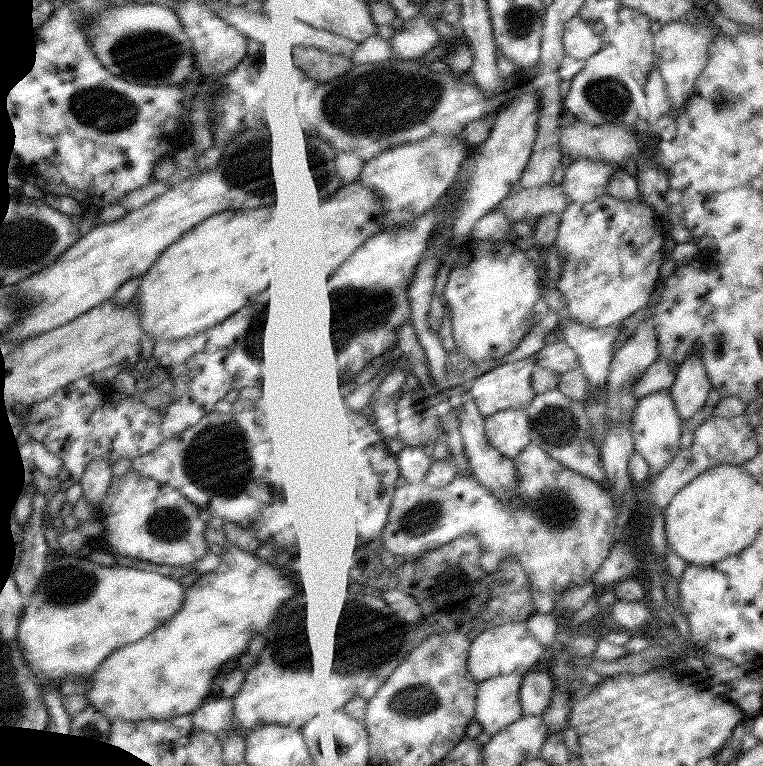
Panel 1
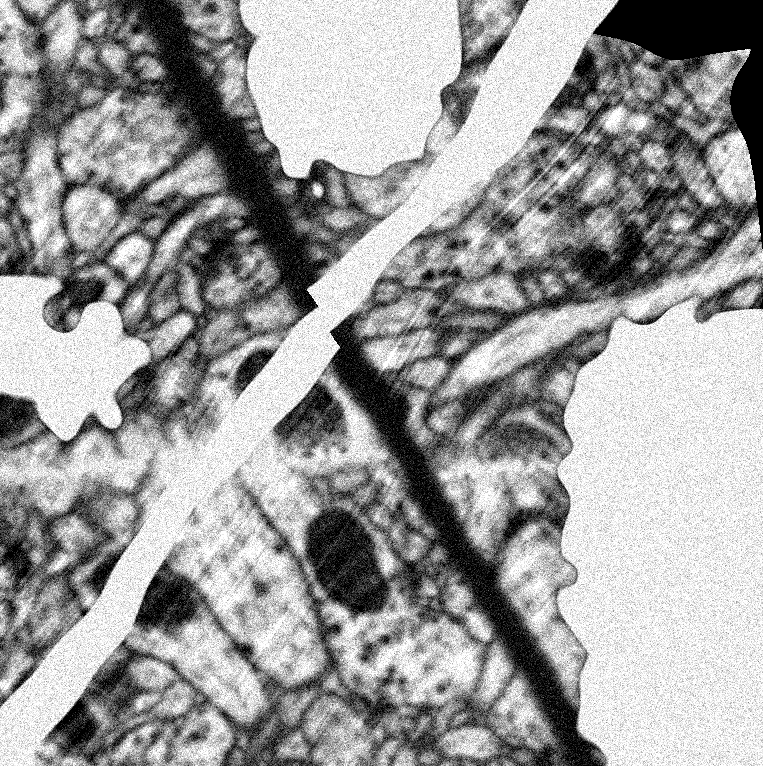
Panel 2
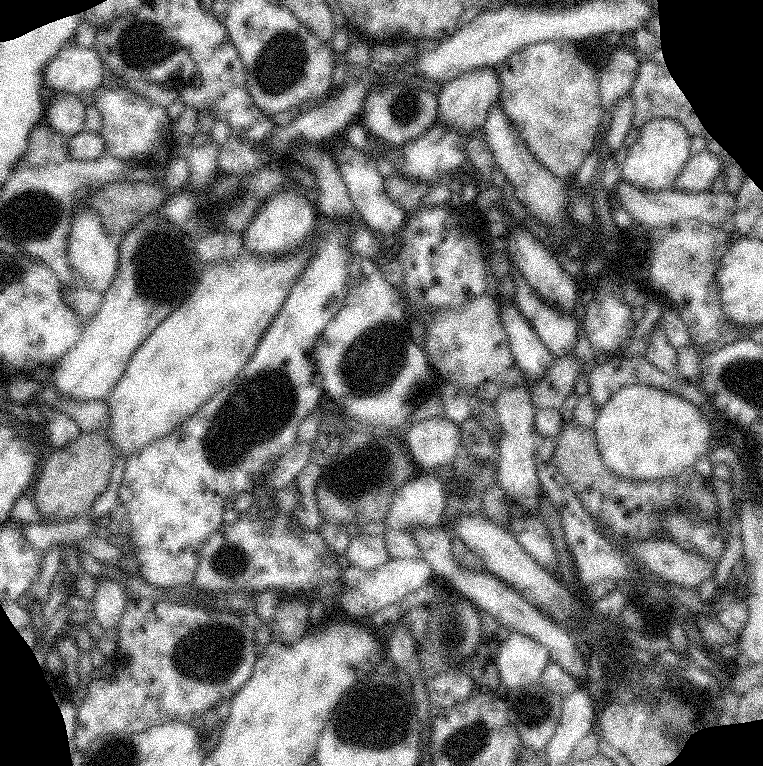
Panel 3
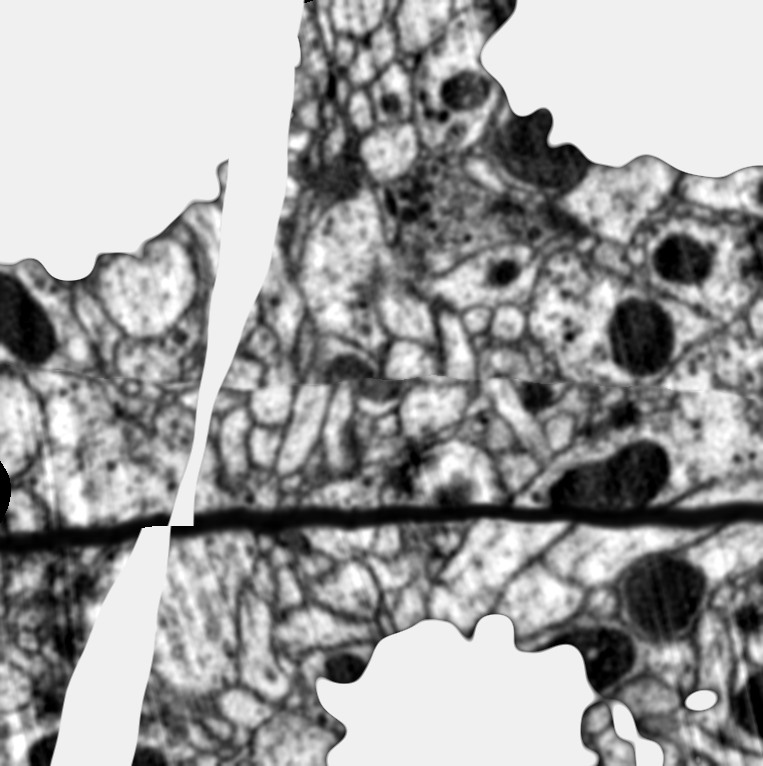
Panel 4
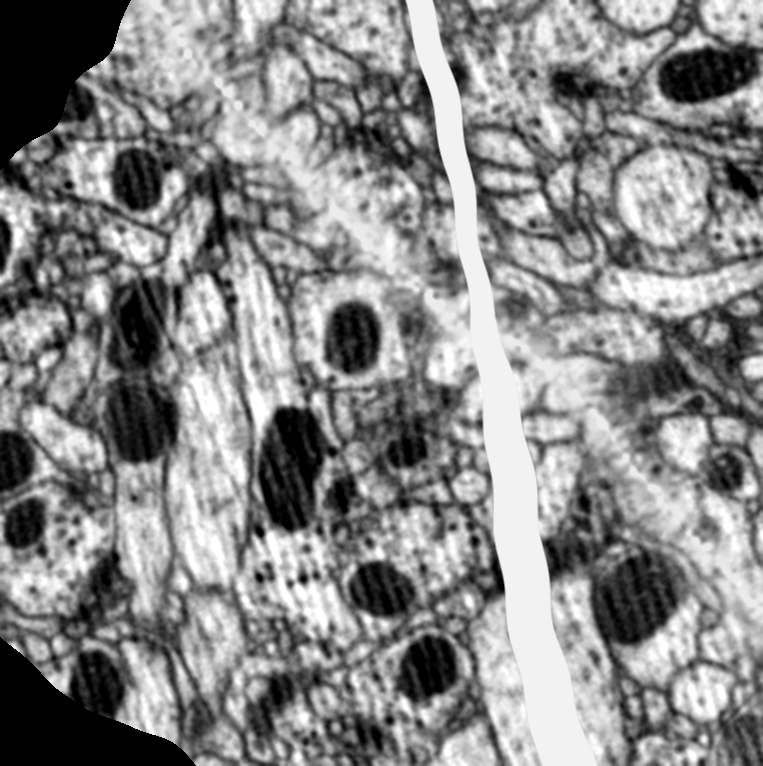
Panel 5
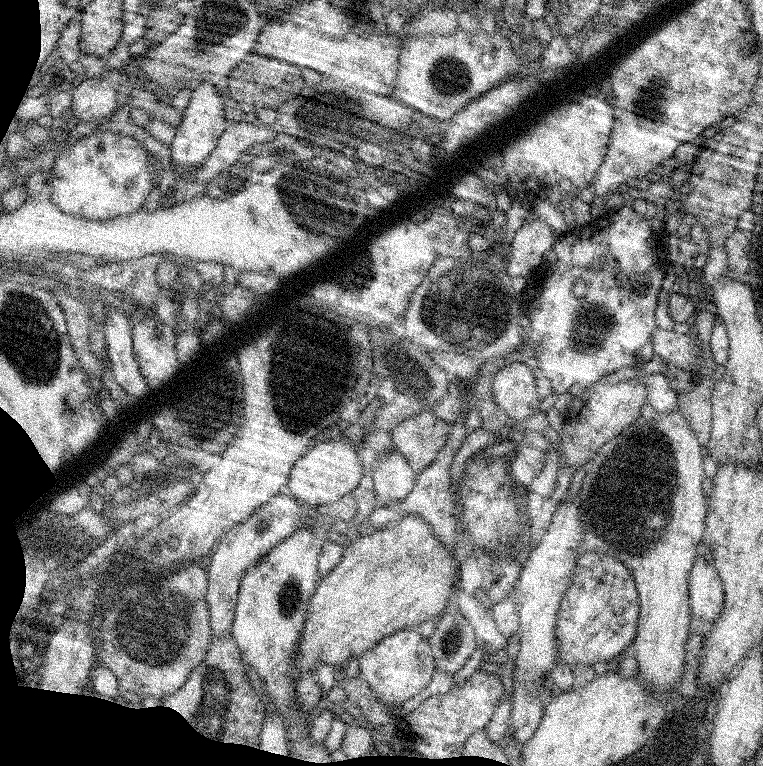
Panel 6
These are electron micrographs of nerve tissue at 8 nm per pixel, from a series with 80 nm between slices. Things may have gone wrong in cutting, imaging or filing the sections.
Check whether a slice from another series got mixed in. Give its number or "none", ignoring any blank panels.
6

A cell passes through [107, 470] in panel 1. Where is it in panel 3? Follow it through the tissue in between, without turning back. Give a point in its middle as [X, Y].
[109, 602]

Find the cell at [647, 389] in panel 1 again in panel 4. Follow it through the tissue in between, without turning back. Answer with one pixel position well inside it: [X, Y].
[265, 441]

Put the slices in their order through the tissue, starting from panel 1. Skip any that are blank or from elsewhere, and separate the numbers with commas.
1, 4, 5, 3, 2

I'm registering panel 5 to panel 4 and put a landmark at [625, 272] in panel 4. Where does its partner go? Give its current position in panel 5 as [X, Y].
[447, 612]

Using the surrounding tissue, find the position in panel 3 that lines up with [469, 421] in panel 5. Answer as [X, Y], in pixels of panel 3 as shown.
[406, 498]

